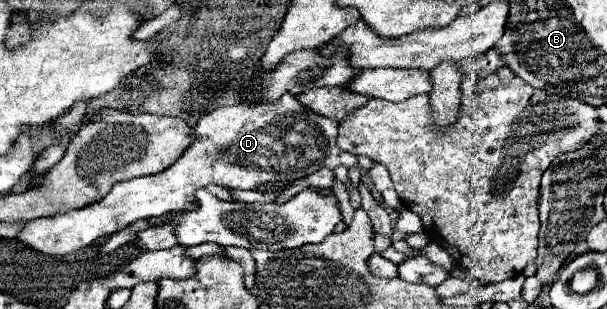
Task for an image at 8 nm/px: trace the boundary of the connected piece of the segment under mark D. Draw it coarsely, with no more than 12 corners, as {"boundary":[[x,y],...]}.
{"boundary":[[288,93],[198,121],[162,173],[16,239],[64,257],[138,219],[196,209],[210,183],[254,189],[356,167],[338,123]]}

